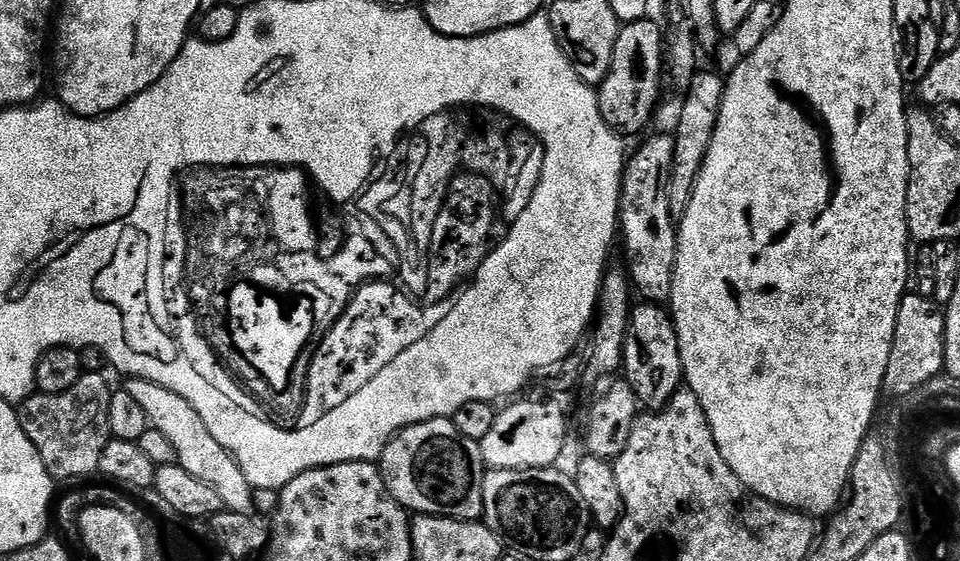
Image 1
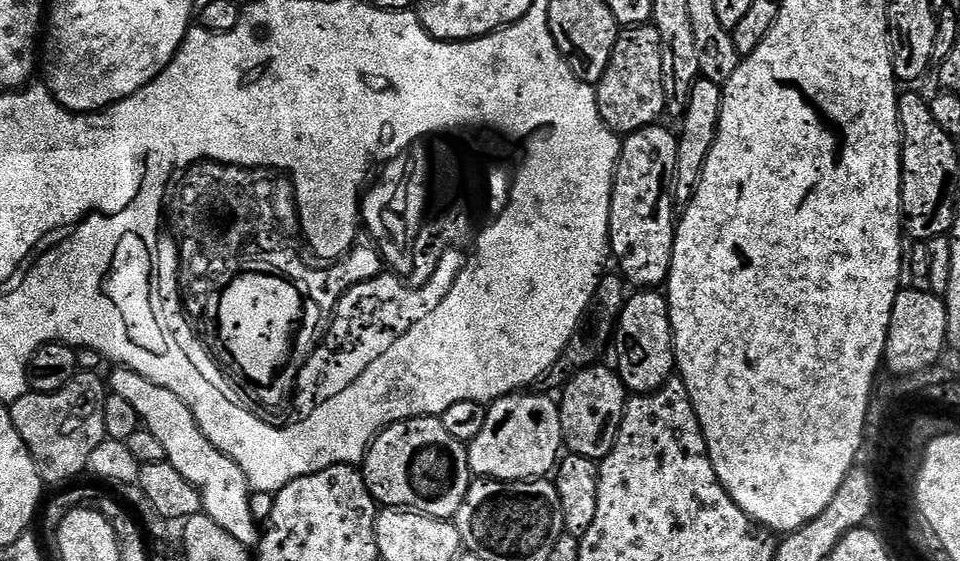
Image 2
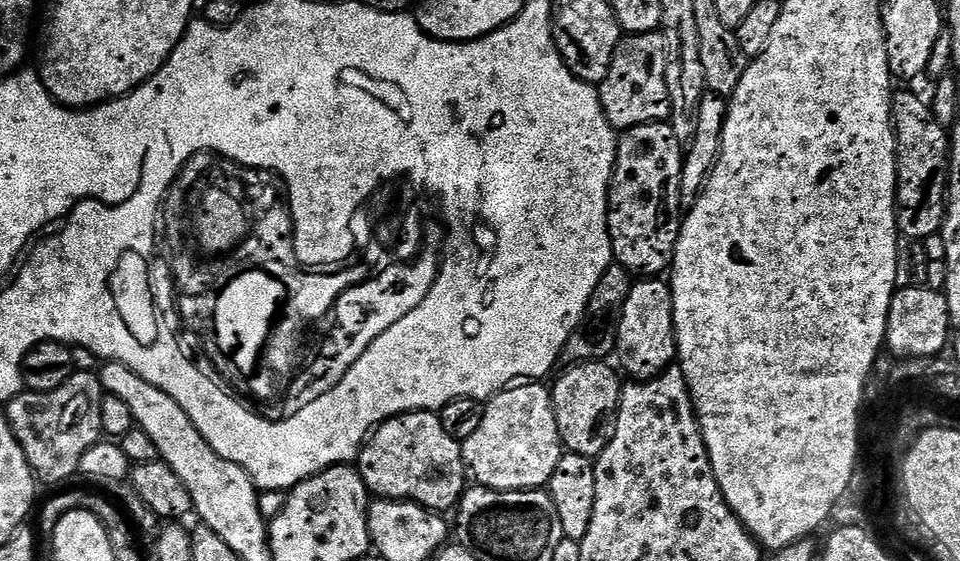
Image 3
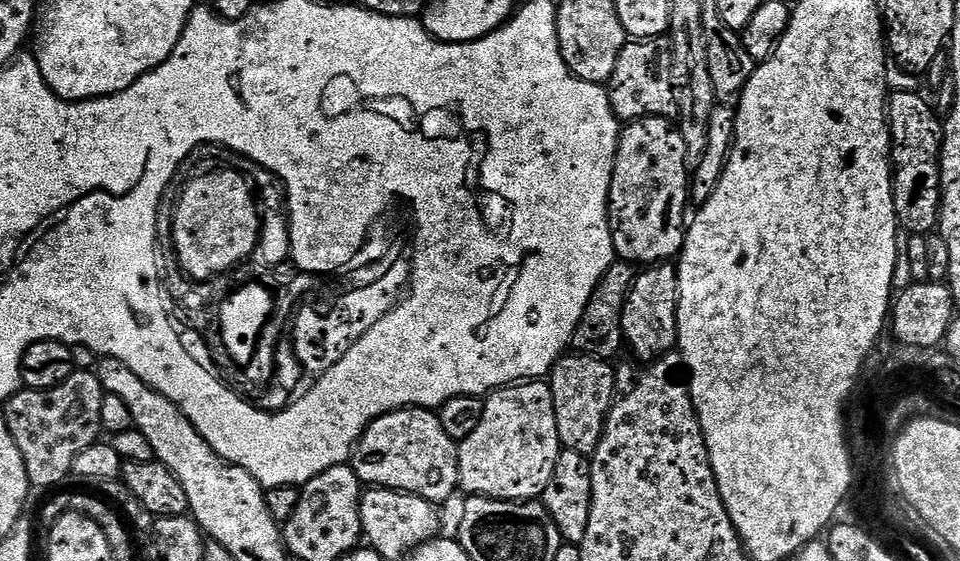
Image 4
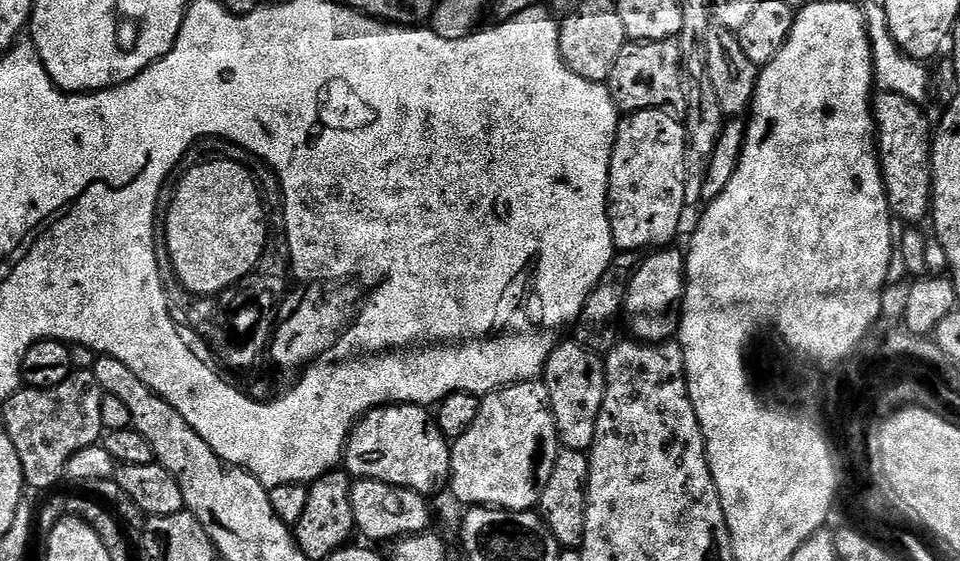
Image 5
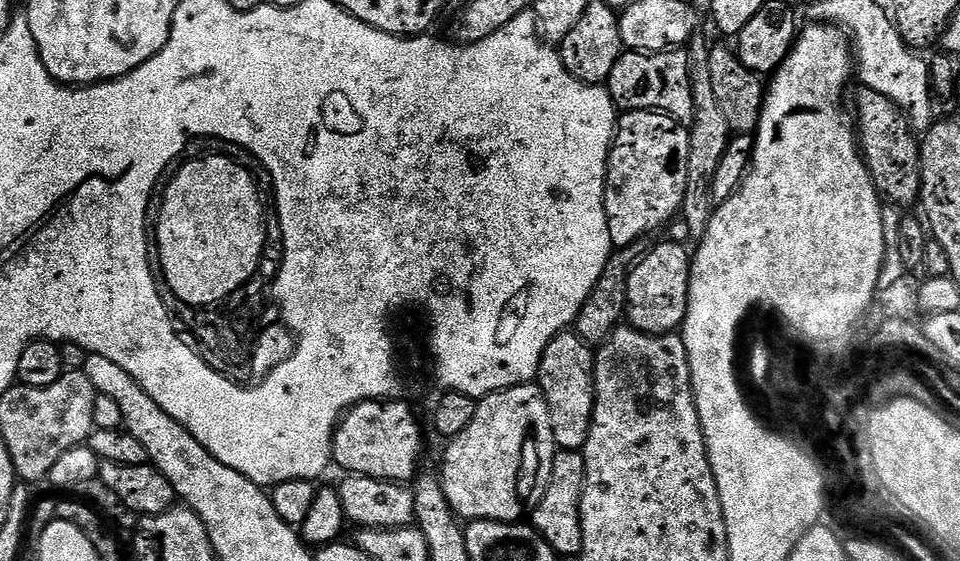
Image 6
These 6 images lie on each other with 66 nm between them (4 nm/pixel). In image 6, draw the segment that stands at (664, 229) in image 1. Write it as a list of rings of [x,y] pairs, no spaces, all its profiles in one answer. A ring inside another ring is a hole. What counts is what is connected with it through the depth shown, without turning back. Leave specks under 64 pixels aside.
[[[625,112],[617,119],[616,135],[612,142],[612,149],[608,155],[608,177],[604,183],[604,209],[608,219],[608,229],[612,239],[613,249],[625,248],[633,244],[635,240],[642,240],[651,237],[651,232],[659,230],[663,224],[668,224],[672,219],[677,219],[681,211],[684,195],[686,194],[686,166],[690,162],[690,138],[688,137],[689,129],[676,120],[673,116],[667,116],[665,112]]]

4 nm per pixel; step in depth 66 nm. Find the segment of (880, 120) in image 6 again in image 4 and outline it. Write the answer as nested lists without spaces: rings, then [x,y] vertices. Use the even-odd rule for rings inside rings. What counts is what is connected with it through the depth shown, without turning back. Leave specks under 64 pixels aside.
[[[893,91],[886,111],[892,133],[892,197],[896,219],[905,233],[928,236],[940,222],[940,147],[944,125],[919,91]]]

